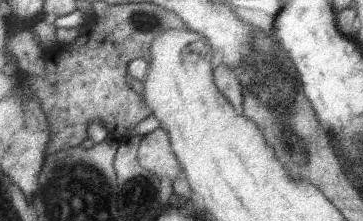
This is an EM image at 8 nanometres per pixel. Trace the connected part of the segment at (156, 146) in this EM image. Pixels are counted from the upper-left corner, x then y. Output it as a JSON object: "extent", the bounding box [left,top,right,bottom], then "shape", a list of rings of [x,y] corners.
{"extent":[137,127,181,183],"shape":[[[163,127],[141,137],[139,151],[137,151],[137,161],[139,161],[139,167],[155,173],[159,179],[167,177],[171,183],[181,173],[179,163],[171,153],[169,135]]]}

